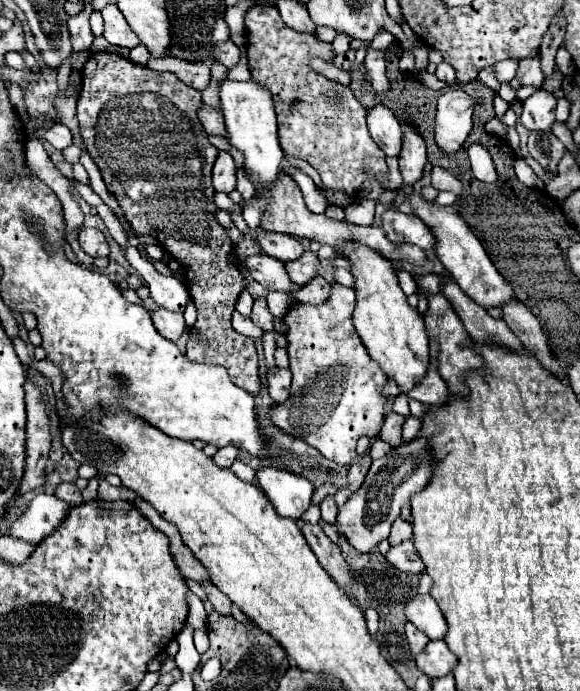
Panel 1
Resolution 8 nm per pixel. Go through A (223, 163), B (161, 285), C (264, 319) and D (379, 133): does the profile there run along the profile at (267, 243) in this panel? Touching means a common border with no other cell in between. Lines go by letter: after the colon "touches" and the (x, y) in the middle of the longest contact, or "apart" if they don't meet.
A: apart
B: apart
C: apart
D: apart

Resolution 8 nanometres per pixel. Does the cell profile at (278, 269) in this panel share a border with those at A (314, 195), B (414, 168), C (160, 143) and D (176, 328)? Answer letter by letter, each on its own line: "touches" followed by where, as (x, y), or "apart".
A: apart
B: apart
C: touches (234, 262)
D: apart

